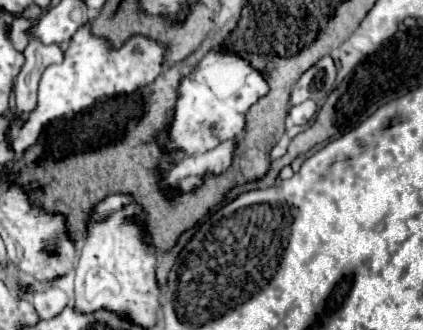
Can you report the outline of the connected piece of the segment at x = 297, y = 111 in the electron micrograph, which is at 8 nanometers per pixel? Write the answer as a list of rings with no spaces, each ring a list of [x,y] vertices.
[[[306,100],[306,102],[302,102],[302,104],[290,108],[290,118],[292,118],[294,124],[304,126],[304,124],[308,124],[308,122],[314,118],[316,108],[318,108],[318,106],[316,106],[314,100]]]

